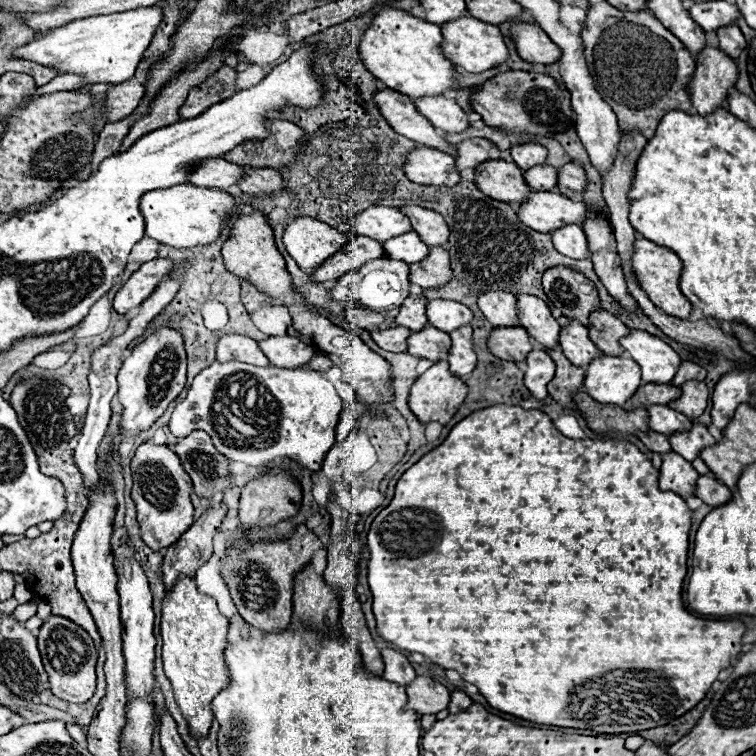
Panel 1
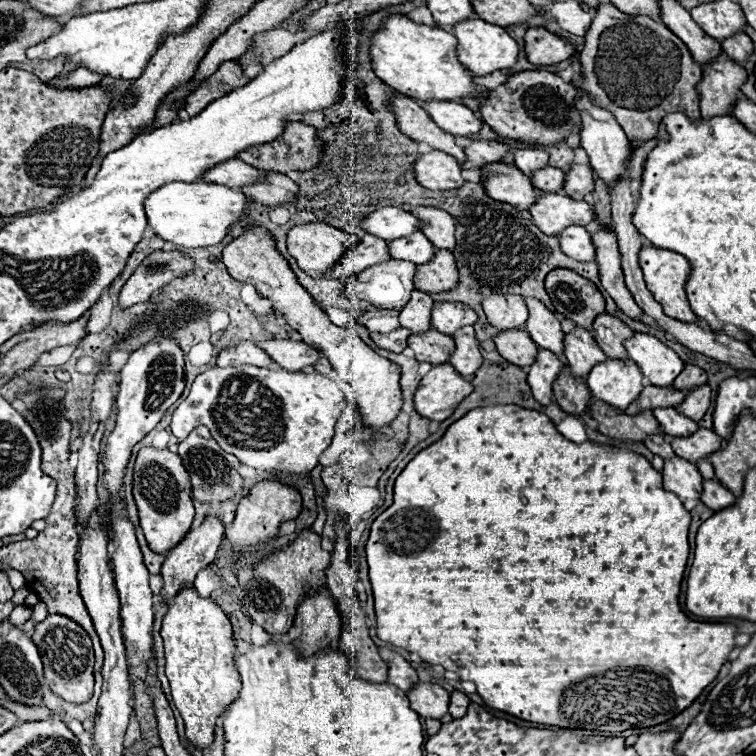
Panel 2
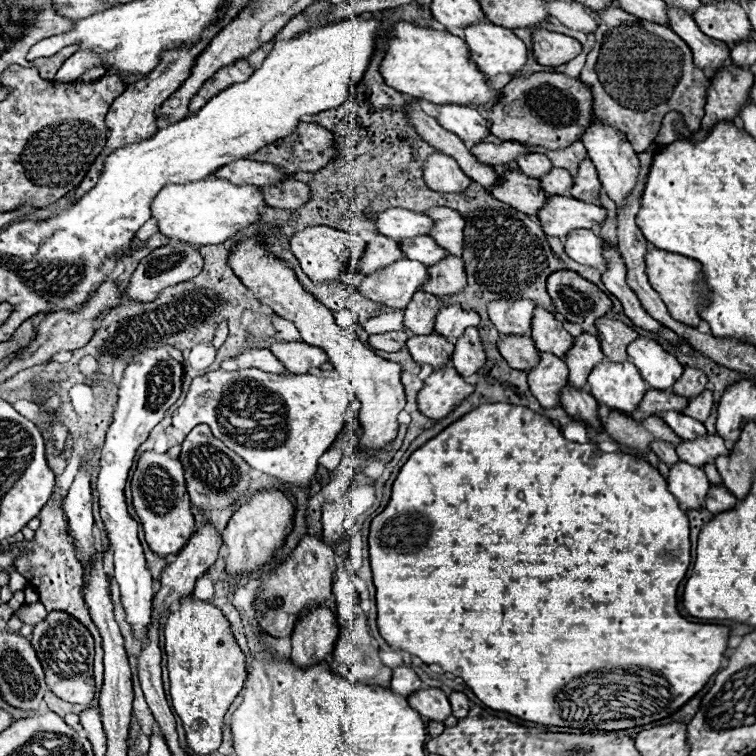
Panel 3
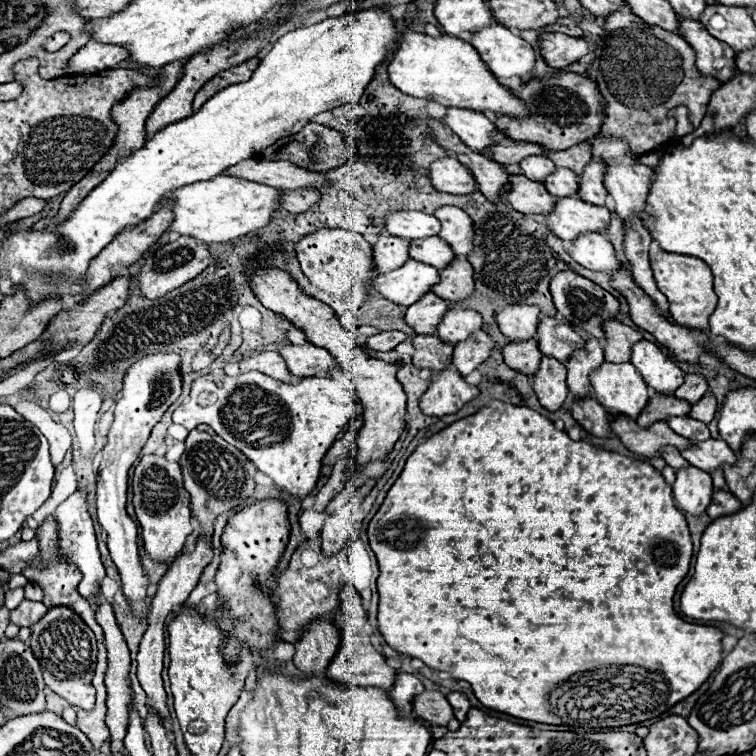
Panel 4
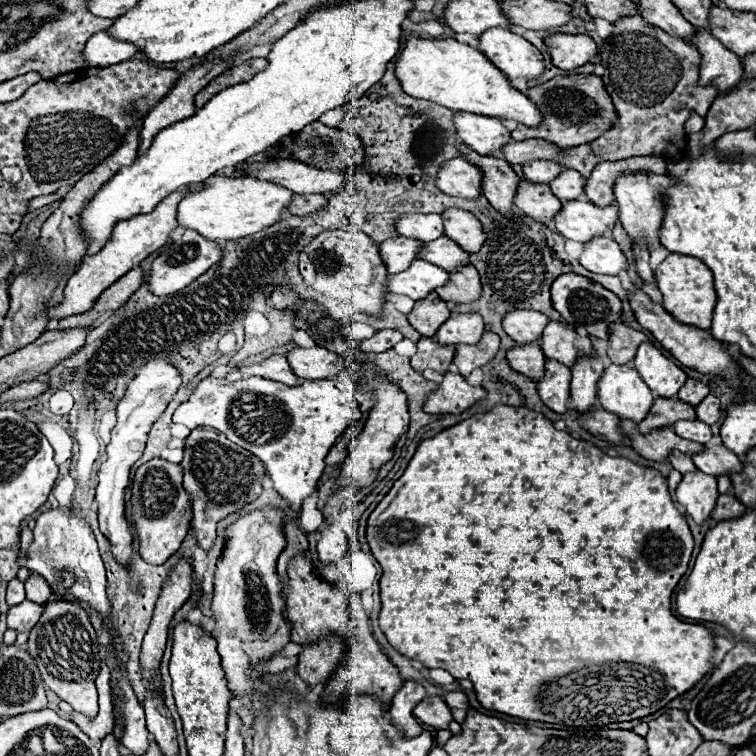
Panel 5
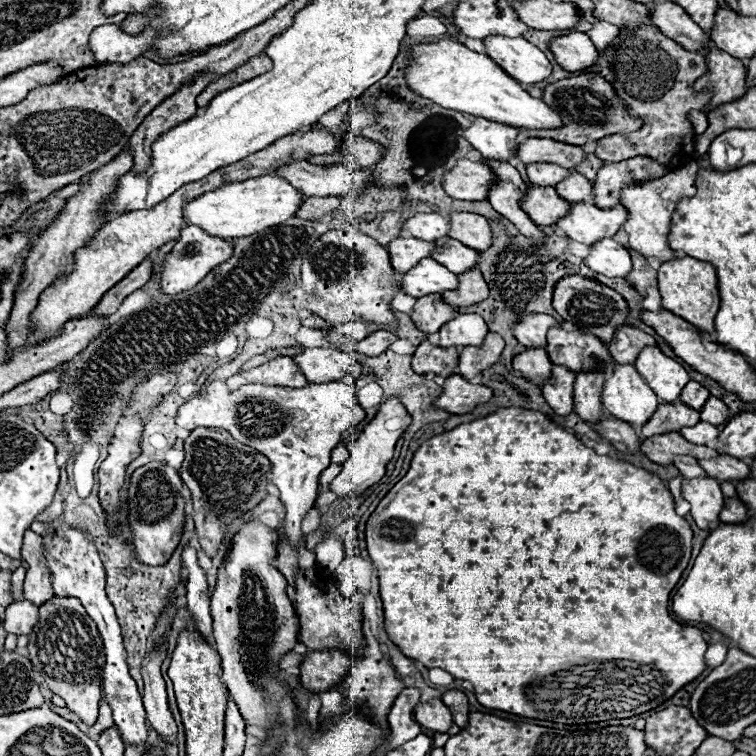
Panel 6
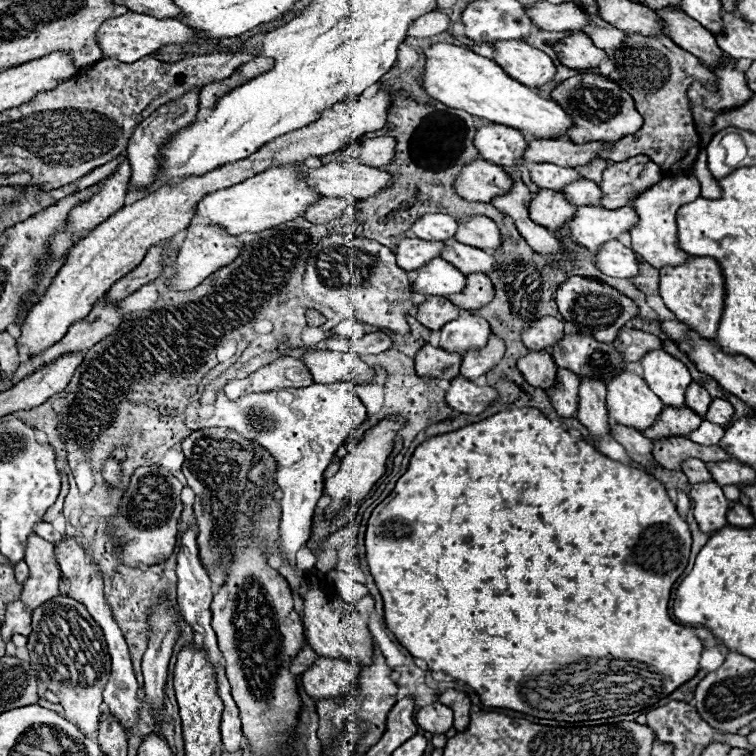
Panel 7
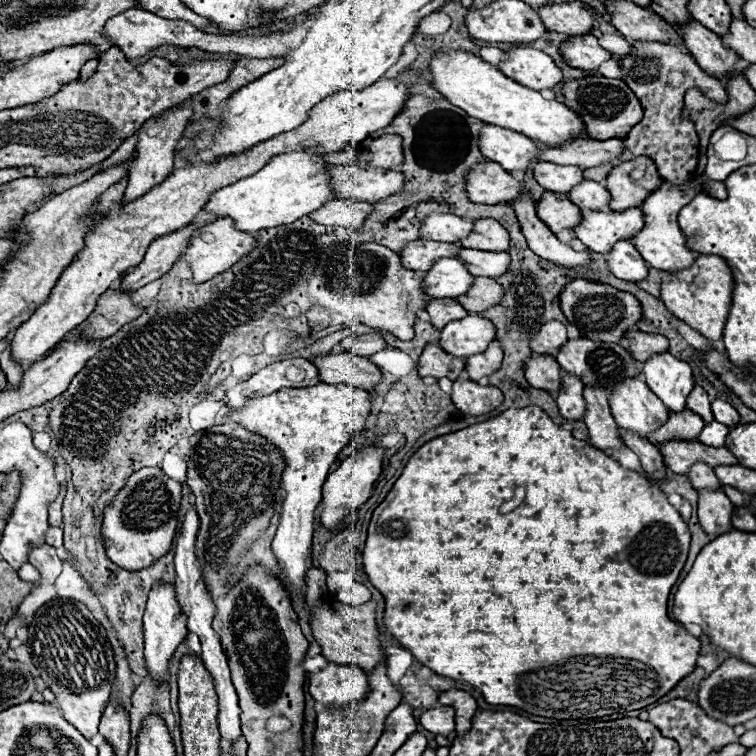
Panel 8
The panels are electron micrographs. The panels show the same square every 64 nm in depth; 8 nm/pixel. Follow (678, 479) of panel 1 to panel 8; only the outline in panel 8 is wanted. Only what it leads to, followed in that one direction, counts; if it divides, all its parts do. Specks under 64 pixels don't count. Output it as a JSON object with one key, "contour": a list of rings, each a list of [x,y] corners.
{"contour":[[[700,490],[698,492],[698,518],[700,526],[710,538],[716,538],[724,532],[734,530],[732,526],[732,514],[734,514],[734,504],[724,492],[710,492],[710,490]]]}

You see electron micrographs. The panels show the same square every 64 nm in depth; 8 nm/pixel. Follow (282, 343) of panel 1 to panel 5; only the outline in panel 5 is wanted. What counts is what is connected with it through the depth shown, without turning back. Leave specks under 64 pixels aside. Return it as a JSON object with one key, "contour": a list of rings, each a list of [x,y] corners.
{"contour":[[[322,346],[294,348],[286,354],[286,358],[294,374],[302,380],[330,380],[338,372],[346,370],[344,358]]]}

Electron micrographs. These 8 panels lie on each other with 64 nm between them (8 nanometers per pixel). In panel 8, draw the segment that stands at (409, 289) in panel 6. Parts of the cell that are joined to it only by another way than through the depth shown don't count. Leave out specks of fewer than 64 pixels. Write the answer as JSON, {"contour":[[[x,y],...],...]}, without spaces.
{"contour":[[[442,258],[424,274],[426,294],[432,298],[458,298],[470,290],[474,276],[458,258]]]}

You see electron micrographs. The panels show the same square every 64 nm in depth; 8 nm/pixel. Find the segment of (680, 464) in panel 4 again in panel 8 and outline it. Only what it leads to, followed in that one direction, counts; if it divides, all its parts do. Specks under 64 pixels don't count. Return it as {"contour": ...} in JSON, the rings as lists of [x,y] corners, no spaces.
{"contour":[[[696,462],[690,470],[690,480],[692,480],[692,486],[696,490],[724,490],[724,484],[718,480],[718,476],[714,474],[714,468],[708,466],[708,464],[702,464],[702,462]]]}

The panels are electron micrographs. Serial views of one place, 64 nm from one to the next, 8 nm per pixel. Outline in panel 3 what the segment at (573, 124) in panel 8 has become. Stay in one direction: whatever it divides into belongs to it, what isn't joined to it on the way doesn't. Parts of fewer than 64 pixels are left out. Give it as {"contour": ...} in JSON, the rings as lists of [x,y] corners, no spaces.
{"contour":[[[396,22],[392,26],[392,36],[382,46],[380,72],[386,84],[394,90],[434,104],[492,108],[502,96],[500,90],[486,82],[486,76],[474,66],[474,62],[470,62],[470,52],[462,38],[450,32],[412,26],[408,22]]]}

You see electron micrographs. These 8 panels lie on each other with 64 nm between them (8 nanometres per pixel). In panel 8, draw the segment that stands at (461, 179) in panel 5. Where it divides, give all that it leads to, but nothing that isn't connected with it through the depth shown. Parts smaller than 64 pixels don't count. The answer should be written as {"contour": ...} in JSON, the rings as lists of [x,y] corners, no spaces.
{"contour":[[[494,162],[472,168],[466,178],[468,198],[478,204],[506,204],[528,192],[526,182],[516,180],[510,172],[502,170],[502,166]]]}

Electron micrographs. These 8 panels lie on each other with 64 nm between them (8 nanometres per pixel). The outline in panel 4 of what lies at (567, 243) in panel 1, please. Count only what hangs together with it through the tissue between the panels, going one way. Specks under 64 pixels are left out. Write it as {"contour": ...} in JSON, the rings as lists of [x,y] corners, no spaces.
{"contour":[[[584,234],[576,238],[572,258],[594,272],[612,274],[614,270],[622,268],[612,242],[602,234]]]}

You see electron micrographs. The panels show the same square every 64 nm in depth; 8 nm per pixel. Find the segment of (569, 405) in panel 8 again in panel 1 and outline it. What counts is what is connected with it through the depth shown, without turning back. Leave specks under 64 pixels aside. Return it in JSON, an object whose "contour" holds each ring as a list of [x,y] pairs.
{"contour":[[[532,350],[528,354],[526,372],[524,372],[524,384],[532,392],[534,398],[538,398],[538,400],[548,398],[546,386],[554,378],[554,370],[556,370],[554,360],[544,350]]]}

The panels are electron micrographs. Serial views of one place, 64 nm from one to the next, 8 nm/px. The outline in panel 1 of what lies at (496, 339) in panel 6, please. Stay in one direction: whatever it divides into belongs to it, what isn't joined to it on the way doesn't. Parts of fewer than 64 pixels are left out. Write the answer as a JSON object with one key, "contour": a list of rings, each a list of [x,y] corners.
{"contour":[[[460,326],[458,330],[450,332],[450,338],[452,338],[452,348],[448,354],[450,370],[456,376],[466,378],[476,368],[476,362],[478,362],[478,356],[474,354],[474,348],[472,348],[474,346],[472,344],[472,328]]]}

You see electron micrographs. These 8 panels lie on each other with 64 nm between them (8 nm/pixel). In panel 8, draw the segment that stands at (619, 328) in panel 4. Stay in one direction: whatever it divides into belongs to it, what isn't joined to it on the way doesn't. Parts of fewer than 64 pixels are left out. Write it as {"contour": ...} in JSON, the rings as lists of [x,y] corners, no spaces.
{"contour":[[[632,330],[624,340],[624,346],[634,354],[638,362],[646,362],[654,354],[664,354],[668,350],[668,338],[660,334],[646,334],[640,330]]]}

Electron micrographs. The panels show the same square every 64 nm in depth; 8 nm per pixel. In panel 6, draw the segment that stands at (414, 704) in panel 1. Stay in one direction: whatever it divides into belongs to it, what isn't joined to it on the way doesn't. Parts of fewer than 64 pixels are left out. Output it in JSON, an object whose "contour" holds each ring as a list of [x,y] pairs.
{"contour":[[[430,700],[416,706],[416,722],[432,732],[448,732],[452,726],[452,714],[448,706],[444,706],[440,700]]]}

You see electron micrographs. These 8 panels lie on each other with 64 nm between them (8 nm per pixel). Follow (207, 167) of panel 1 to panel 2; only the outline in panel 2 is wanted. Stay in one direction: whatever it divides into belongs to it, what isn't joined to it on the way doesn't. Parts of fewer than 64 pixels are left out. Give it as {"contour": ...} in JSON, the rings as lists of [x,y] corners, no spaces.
{"contour":[[[226,160],[208,172],[202,174],[202,182],[212,182],[212,184],[226,184],[230,188],[244,188],[248,182],[258,182],[266,176],[266,170],[250,166],[242,160]]]}

